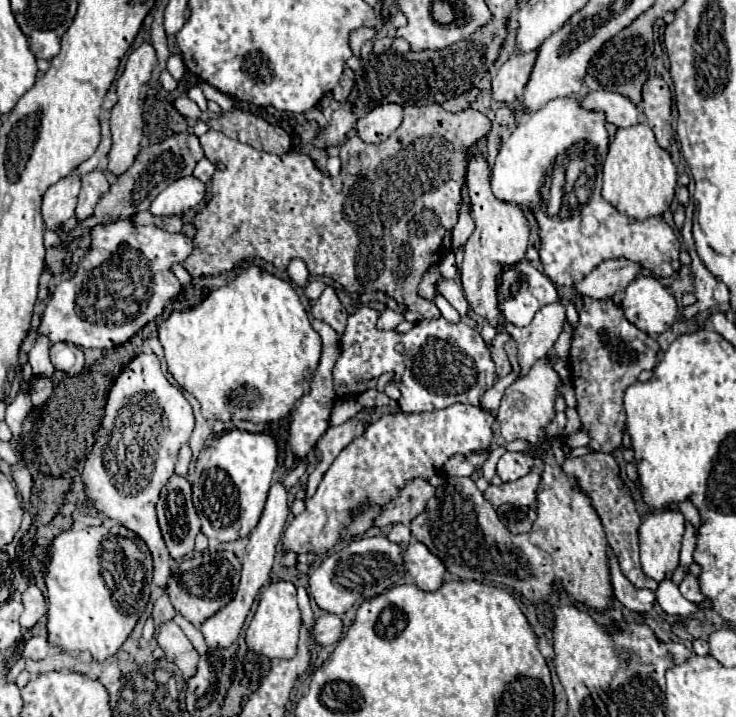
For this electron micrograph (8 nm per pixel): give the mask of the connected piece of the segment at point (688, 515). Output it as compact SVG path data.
M689 500L681 502L677 505L682 514L684 514L685 519L690 522L696 530L698 530L701 520L695 506Z

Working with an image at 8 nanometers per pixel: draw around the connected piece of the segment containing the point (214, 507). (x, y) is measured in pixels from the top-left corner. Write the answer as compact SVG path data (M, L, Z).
M232 430L208 446L196 460L194 476L188 476L192 484L194 508L202 522L202 534L216 538L218 542L246 538L258 524L264 510L276 470L276 460L276 440L266 432L252 434L246 430Z

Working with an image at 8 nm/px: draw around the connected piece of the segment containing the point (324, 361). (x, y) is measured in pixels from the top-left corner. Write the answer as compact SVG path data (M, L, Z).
M312 320L312 328L320 334L322 338L322 356L318 362L318 368L312 374L310 380L310 392L302 396L298 408L292 412L292 424L290 424L290 448L294 452L294 456L298 460L306 458L306 454L316 446L318 438L326 432L328 422L330 422L330 412L332 412L332 404L336 400L336 392L334 392L334 384L332 384L332 368L336 364L338 352L336 352L336 342L338 342L338 334L324 322L320 320Z

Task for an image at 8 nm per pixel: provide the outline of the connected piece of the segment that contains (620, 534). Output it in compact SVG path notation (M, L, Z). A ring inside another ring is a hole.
M590 452L590 454L580 456L580 458L568 458L564 462L564 470L568 474L572 474L578 480L578 486L590 496L590 500L594 504L594 510L598 512L598 516L602 520L602 526L604 526L606 538L610 542L610 548L618 556L618 562L620 562L620 568L622 568L624 576L634 586L648 588L648 590L656 592L658 584L652 578L648 578L640 568L640 556L638 556L640 534L638 534L638 528L640 528L642 520L636 512L636 506L634 506L634 500L630 498L628 488L622 484L620 476L618 476L620 470L618 470L618 464L616 464L614 456L612 454L602 454L602 452Z

